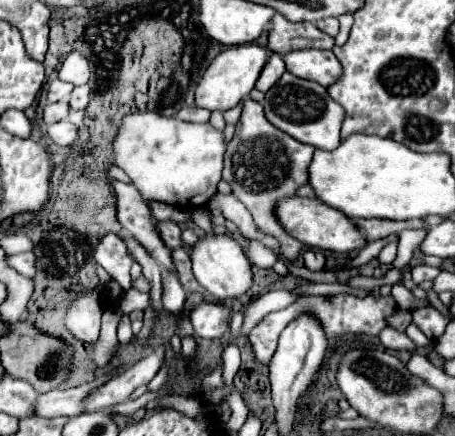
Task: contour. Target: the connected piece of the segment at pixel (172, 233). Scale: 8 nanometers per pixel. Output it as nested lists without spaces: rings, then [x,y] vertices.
[[[163,221],[163,223],[157,223],[159,227],[159,233],[161,233],[161,239],[165,241],[167,247],[171,249],[179,249],[183,247],[183,241],[181,241],[181,227],[173,221]]]

